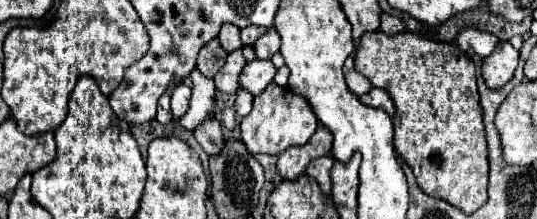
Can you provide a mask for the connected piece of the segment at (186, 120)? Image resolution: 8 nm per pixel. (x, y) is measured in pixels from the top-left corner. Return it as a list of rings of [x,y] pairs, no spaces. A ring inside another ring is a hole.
[[[197,69],[191,73],[193,79],[193,97],[191,97],[191,107],[189,111],[179,119],[179,123],[189,129],[195,131],[203,121],[207,121],[209,117],[215,117],[215,83],[213,79],[203,77]]]

